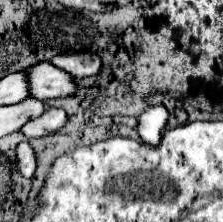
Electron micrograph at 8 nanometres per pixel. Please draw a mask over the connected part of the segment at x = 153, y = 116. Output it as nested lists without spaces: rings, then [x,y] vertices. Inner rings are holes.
[[[151,106],[147,108],[141,116],[139,116],[139,136],[143,142],[155,146],[159,144],[161,140],[161,134],[167,126],[167,120],[169,120],[169,112],[165,106]]]

